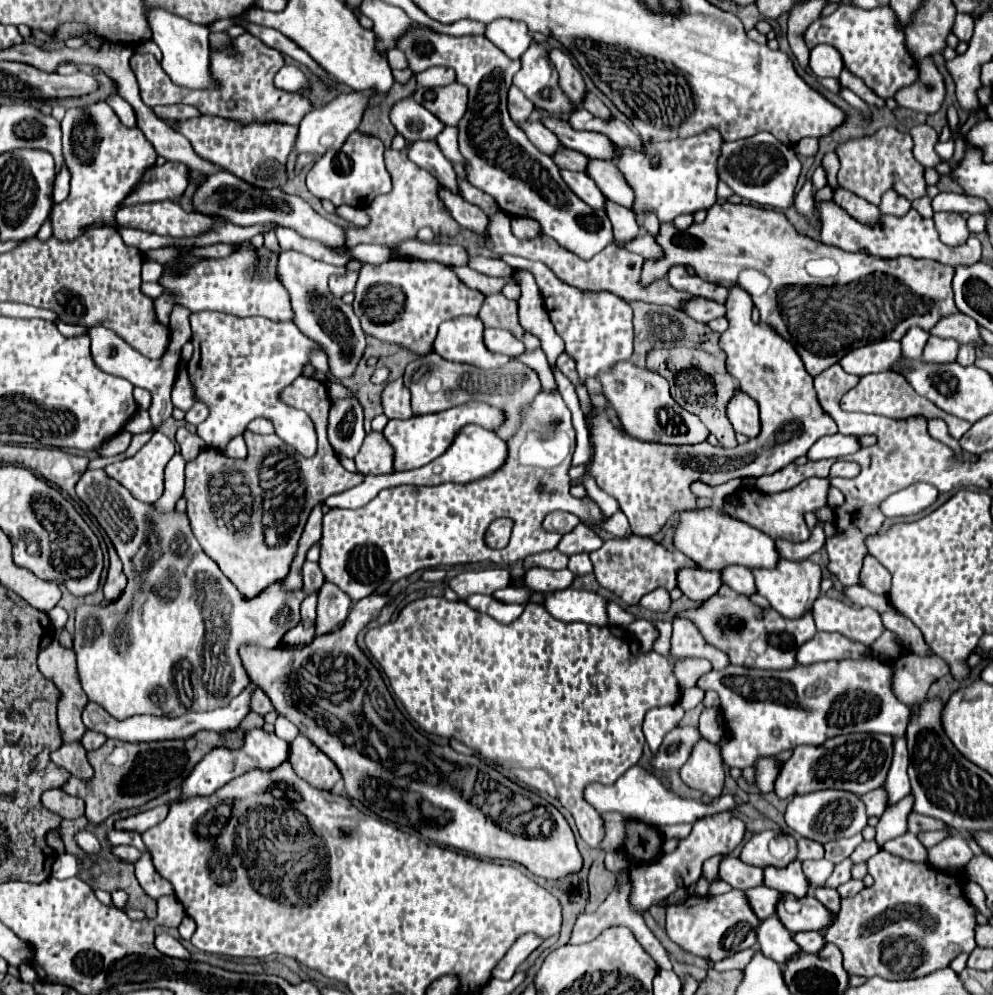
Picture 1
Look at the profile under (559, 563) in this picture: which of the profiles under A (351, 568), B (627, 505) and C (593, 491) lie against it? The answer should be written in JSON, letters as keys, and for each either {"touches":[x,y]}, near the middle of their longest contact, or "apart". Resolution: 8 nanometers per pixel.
{"A":{"touches":[539,553]},"B":"apart","C":"apart"}

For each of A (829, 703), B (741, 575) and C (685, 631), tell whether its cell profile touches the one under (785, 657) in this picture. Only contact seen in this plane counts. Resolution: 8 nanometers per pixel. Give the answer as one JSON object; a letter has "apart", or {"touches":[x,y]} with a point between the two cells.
{"A":{"touches":[752,668]},"B":{"touches":[735,590]},"C":{"touches":[705,639]}}

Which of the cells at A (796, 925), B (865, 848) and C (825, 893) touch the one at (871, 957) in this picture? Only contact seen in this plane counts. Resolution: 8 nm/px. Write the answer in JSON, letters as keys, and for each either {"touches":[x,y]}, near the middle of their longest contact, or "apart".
{"A":{"touches":[831,924]},"B":{"touches":[873,855]},"C":{"touches":[839,906]}}

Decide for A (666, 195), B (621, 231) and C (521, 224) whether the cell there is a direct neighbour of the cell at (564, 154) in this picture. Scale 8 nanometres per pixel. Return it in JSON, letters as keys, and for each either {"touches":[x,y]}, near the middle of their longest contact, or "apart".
{"A":"apart","B":"apart","C":"apart"}

